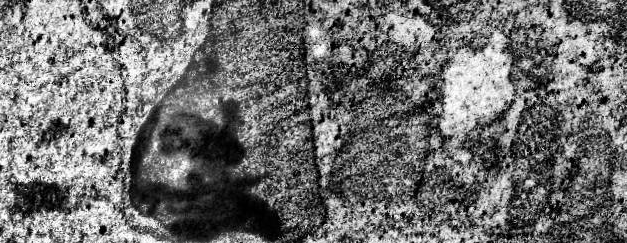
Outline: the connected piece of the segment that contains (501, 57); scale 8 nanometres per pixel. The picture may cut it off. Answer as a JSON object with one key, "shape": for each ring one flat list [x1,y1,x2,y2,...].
{"shape":[[488,37,482,49,476,49,472,43,466,43,458,47,448,61,442,63,442,73,434,83,434,89,442,103,442,111,438,115,440,123,436,125,436,129,446,141,444,153,456,163,464,167,470,165,470,161,474,159,470,147,472,131,478,127,492,125,512,105,516,95,516,83,512,79,514,61,516,53,510,47,510,39]]}

